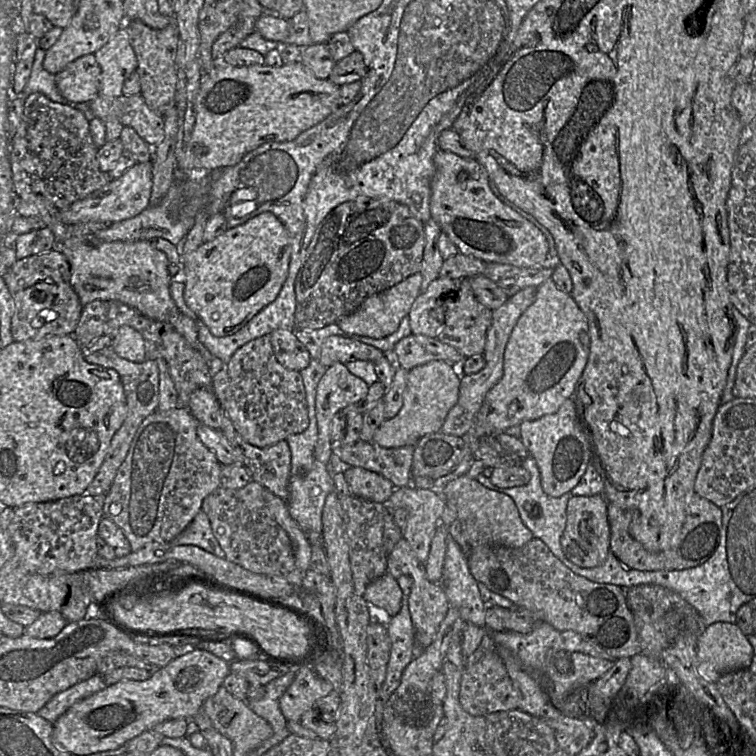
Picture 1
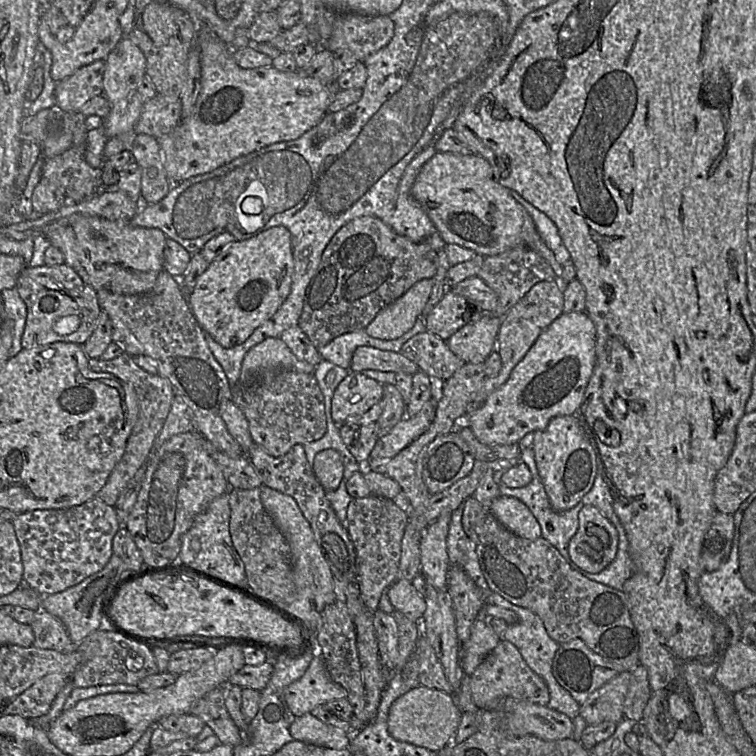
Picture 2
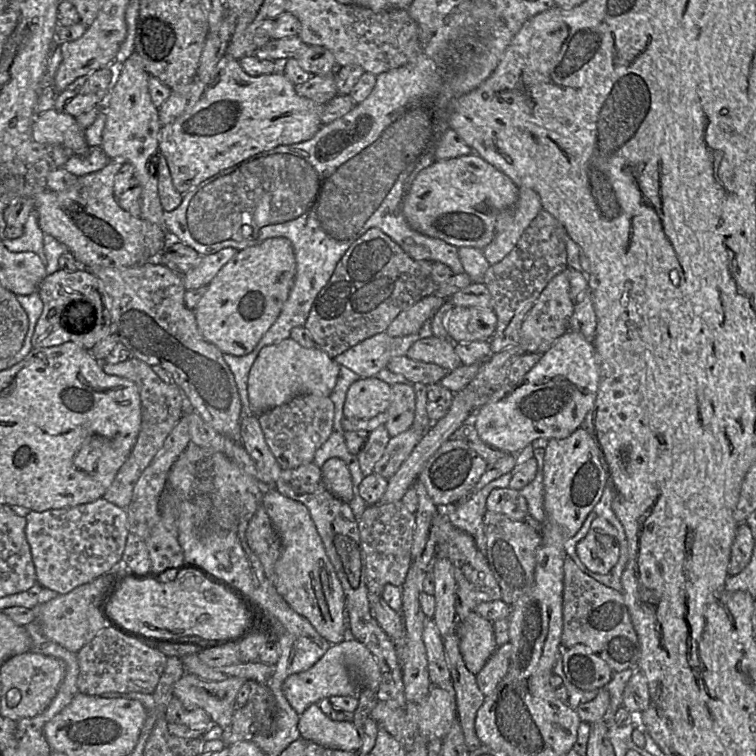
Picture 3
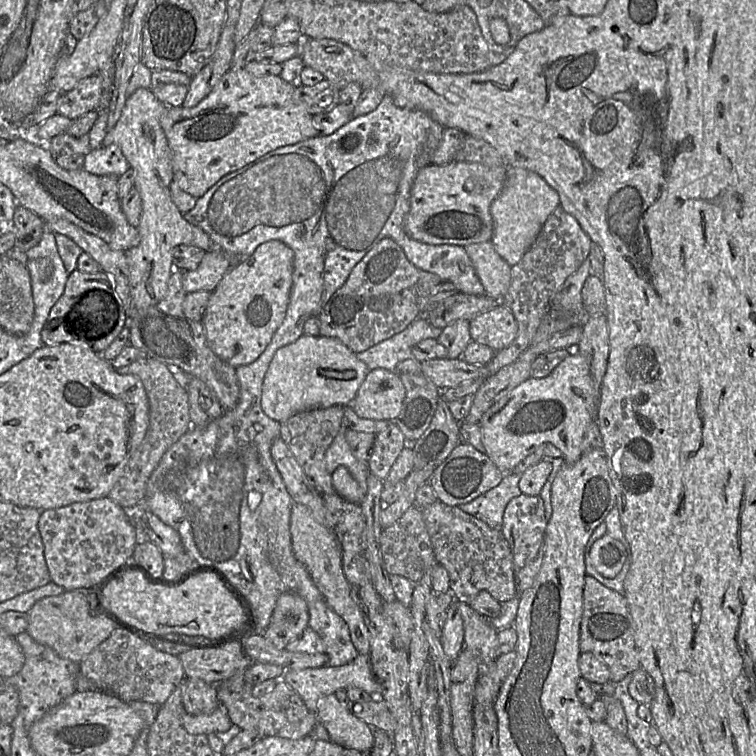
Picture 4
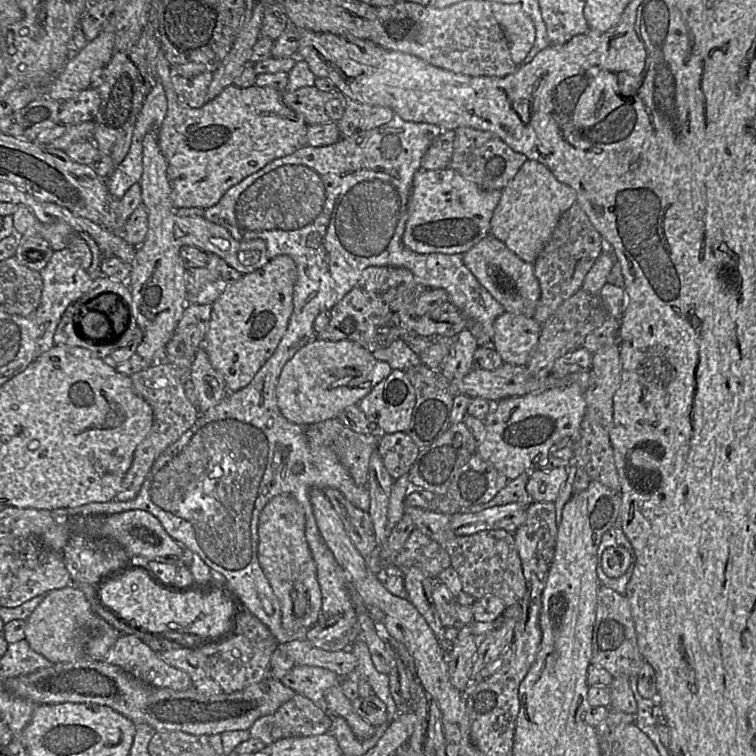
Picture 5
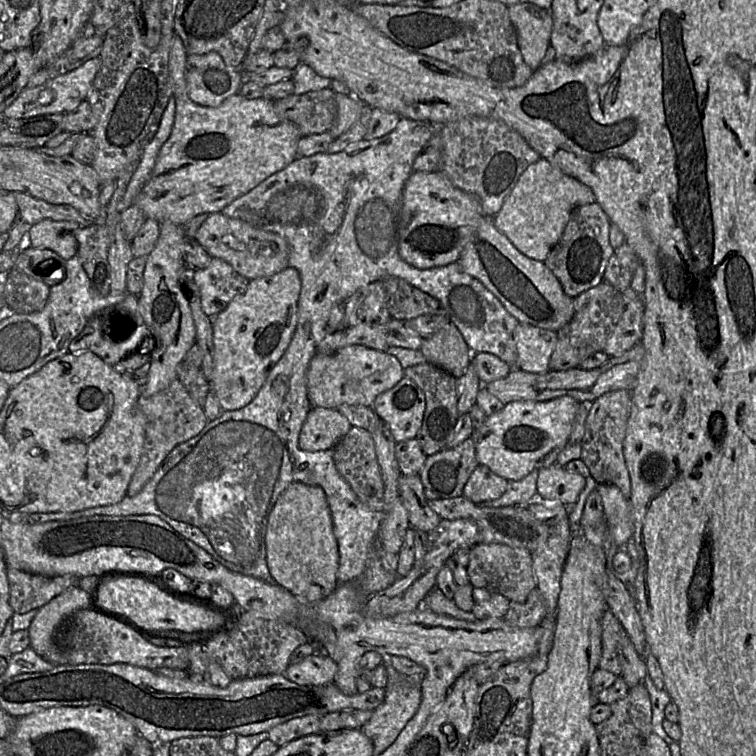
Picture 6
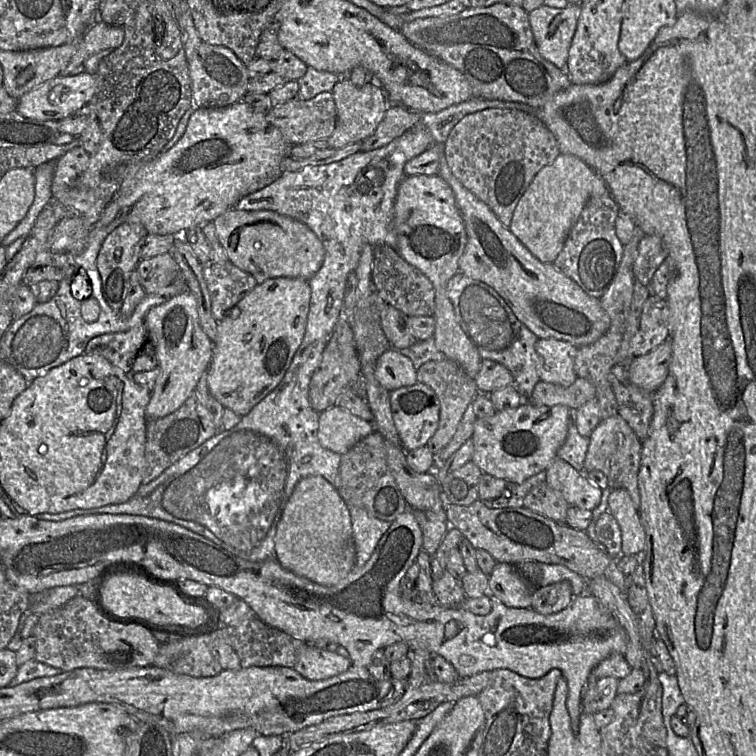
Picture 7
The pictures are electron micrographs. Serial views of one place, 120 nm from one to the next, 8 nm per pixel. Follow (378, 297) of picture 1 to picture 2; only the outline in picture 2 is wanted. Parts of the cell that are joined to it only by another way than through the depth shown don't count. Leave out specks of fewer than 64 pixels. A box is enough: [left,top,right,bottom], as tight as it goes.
[365,279,433,340]

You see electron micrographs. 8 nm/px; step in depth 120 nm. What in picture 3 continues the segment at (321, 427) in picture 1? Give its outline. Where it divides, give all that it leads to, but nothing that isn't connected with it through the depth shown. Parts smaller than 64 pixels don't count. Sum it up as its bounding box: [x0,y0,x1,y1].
[320,377,392,502]

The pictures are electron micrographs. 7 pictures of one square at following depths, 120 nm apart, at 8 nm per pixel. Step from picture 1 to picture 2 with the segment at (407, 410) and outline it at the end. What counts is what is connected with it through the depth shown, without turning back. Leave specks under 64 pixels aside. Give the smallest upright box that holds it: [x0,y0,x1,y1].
[370,402,435,459]

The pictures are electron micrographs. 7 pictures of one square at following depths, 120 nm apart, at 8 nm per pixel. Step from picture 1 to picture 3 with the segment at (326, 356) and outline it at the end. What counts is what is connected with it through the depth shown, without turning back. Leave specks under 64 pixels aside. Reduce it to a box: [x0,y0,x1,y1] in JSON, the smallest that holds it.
[386,356,450,385]

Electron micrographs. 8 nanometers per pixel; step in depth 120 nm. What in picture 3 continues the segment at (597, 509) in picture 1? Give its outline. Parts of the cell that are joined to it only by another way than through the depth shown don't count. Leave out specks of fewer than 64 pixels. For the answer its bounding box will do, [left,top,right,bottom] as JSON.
[576,517,620,574]

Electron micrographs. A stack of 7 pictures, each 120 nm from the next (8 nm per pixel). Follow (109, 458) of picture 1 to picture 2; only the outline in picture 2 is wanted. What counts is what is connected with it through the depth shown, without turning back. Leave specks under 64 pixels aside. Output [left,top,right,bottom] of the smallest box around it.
[88,354,176,507]

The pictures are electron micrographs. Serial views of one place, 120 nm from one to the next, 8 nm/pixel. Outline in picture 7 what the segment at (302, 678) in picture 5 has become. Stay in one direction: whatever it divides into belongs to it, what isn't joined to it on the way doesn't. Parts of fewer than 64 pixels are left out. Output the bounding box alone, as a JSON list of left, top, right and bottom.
[294,643,351,680]

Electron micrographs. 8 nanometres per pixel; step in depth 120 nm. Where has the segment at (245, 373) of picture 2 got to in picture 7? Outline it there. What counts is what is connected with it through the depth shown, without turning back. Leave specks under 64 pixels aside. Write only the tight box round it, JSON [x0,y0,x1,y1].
[374,349,418,391]

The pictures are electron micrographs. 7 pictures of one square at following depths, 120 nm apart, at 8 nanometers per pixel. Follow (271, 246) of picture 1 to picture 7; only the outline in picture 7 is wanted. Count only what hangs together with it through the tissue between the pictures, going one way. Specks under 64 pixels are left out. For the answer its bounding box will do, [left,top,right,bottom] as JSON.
[207,278,310,416]

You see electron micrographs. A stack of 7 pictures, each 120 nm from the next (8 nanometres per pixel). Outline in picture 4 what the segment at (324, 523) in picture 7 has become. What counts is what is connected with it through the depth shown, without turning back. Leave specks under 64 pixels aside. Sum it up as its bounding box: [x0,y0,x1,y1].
[263,591,309,649]

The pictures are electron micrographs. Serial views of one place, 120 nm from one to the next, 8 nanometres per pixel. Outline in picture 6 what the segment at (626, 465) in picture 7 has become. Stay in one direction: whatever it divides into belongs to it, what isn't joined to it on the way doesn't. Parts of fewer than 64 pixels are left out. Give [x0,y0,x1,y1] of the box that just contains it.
[580,390,631,500]

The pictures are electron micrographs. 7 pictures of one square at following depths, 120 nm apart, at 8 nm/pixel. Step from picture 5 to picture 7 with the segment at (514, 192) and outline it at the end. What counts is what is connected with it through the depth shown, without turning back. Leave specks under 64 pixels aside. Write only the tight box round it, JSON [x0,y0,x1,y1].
[508,154,608,263]

